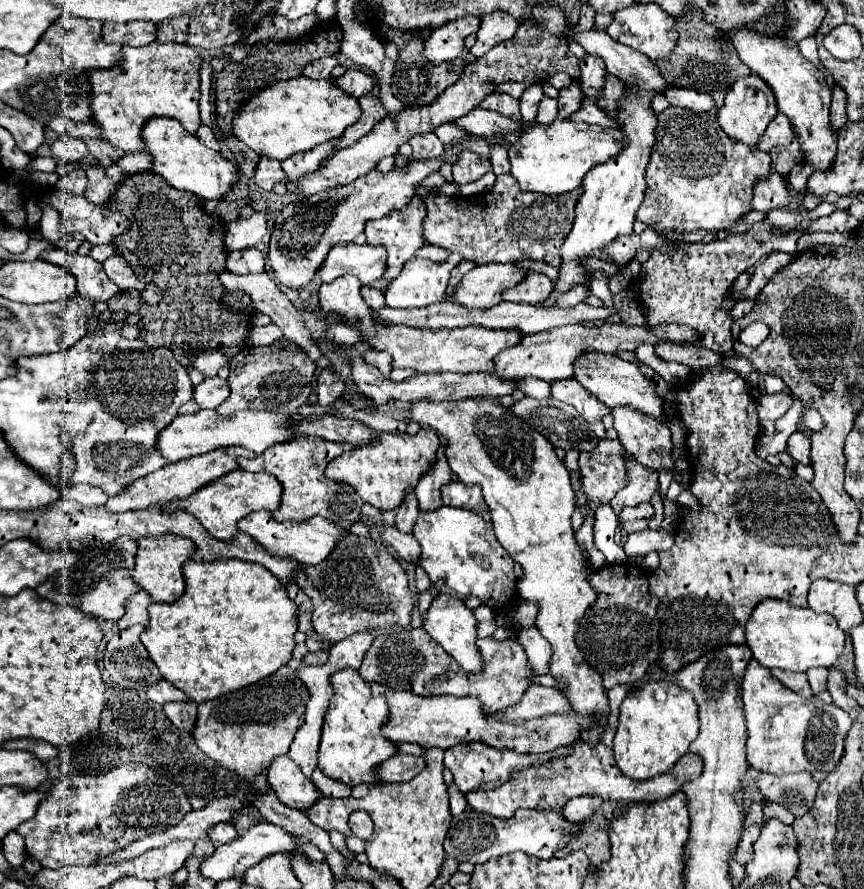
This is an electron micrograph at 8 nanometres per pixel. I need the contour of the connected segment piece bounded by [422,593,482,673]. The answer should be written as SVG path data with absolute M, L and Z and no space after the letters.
M440 593L434 597L430 609L426 611L424 615L424 621L422 621L422 627L426 629L426 633L446 651L450 653L458 665L468 671L468 673L476 673L480 671L482 667L482 661L480 661L480 653L476 649L476 619L472 615L472 611L464 605L462 599L458 597L452 597L448 593Z

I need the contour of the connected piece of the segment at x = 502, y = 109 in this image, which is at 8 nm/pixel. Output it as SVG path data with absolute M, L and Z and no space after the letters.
M492 93L490 97L486 97L486 99L480 103L480 107L498 111L500 115L508 115L510 119L522 119L518 99L506 95L506 93Z

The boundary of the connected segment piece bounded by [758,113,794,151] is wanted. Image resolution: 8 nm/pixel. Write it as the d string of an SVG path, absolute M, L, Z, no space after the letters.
M778 113L770 121L770 125L768 125L766 133L762 135L762 139L758 141L758 149L760 151L770 151L776 145L788 145L792 141L792 137L794 137L792 135L792 125L788 125L788 117Z

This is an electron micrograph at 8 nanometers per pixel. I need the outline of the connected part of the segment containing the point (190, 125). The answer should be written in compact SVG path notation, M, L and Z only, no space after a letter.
M152 41L146 47L128 47L128 45L122 47L122 59L116 67L90 71L90 87L92 87L90 111L92 111L92 123L100 127L100 137L122 151L144 151L140 129L150 117L178 119L186 131L196 133L200 125L200 111L198 111L200 63L202 57L186 43Z

